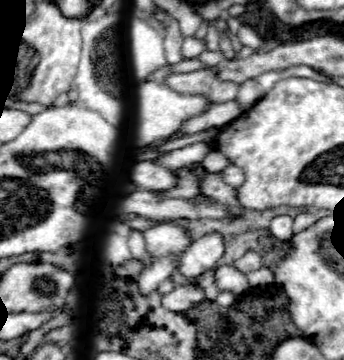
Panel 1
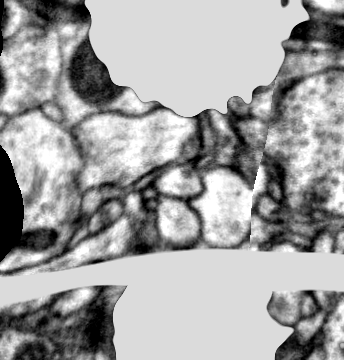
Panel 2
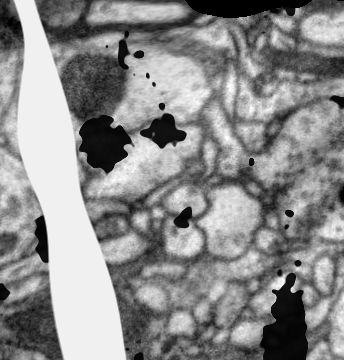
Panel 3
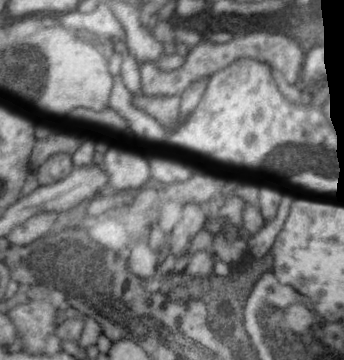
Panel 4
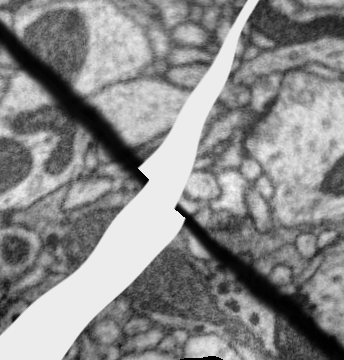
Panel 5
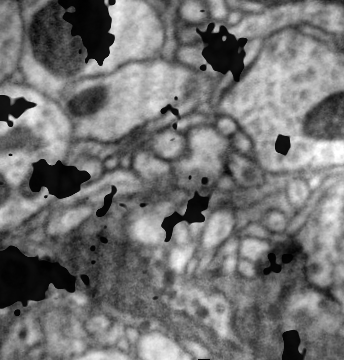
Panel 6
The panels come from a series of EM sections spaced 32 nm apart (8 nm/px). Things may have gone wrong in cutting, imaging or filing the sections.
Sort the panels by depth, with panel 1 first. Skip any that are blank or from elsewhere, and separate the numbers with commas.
1, 5, 6, 4, 3, 2

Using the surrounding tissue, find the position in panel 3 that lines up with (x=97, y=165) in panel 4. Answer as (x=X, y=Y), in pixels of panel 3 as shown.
(x=153, y=229)

